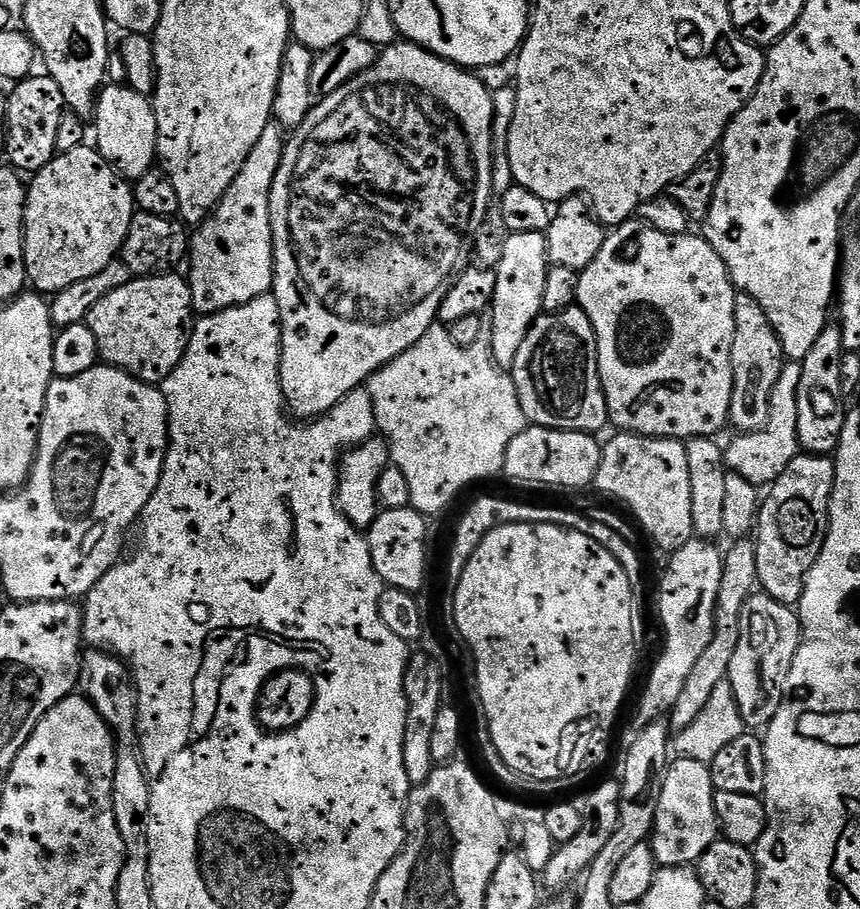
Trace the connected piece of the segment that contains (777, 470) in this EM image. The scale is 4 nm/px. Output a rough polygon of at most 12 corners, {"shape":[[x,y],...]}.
{"shape":[[785,363],[770,418],[737,435],[724,463],[746,482],[771,486],[801,451],[800,366]]}

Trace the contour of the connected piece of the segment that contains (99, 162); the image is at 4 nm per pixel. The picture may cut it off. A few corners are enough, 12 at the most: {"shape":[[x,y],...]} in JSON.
{"shape":[[95,147],[59,153],[24,201],[35,291],[119,257],[133,185]]}

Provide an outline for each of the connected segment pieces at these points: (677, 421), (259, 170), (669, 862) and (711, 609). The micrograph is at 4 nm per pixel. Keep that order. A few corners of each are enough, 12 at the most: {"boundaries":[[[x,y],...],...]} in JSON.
{"boundaries":[[[633,218],[580,273],[608,418],[726,428],[734,298],[703,235]],[[268,123],[190,240],[197,313],[271,293],[270,190],[286,129]],[[669,763],[650,837],[660,868],[695,865],[718,839],[707,763]],[[693,538],[660,580],[664,653],[636,716],[670,714],[716,632],[724,552]]]}

